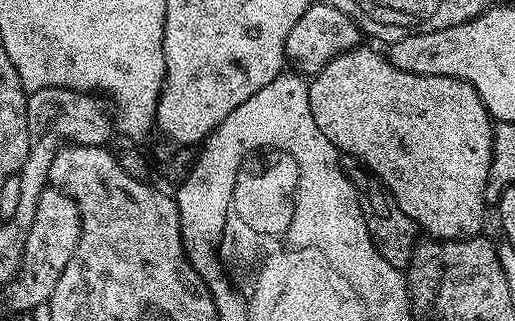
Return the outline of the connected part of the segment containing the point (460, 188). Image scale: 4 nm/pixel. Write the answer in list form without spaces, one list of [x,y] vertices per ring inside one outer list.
[[[363,49],[347,50],[343,54],[337,55],[310,79],[307,87],[309,112],[313,112],[313,121],[317,124],[317,128],[321,128],[321,132],[325,132],[325,136],[335,145],[336,150],[343,154],[352,154],[358,162],[362,162],[382,182],[385,189],[393,196],[393,200],[397,200],[401,212],[405,212],[405,216],[409,216],[409,220],[413,220],[422,233],[423,230],[427,233],[424,235],[445,242],[480,237],[484,233],[483,217],[489,210],[489,203],[485,200],[485,184],[493,156],[493,132],[491,131],[493,119],[491,113],[485,108],[481,96],[469,83],[462,82],[460,78],[421,76],[413,72],[405,72],[394,66],[386,53],[378,54],[375,50]]]

